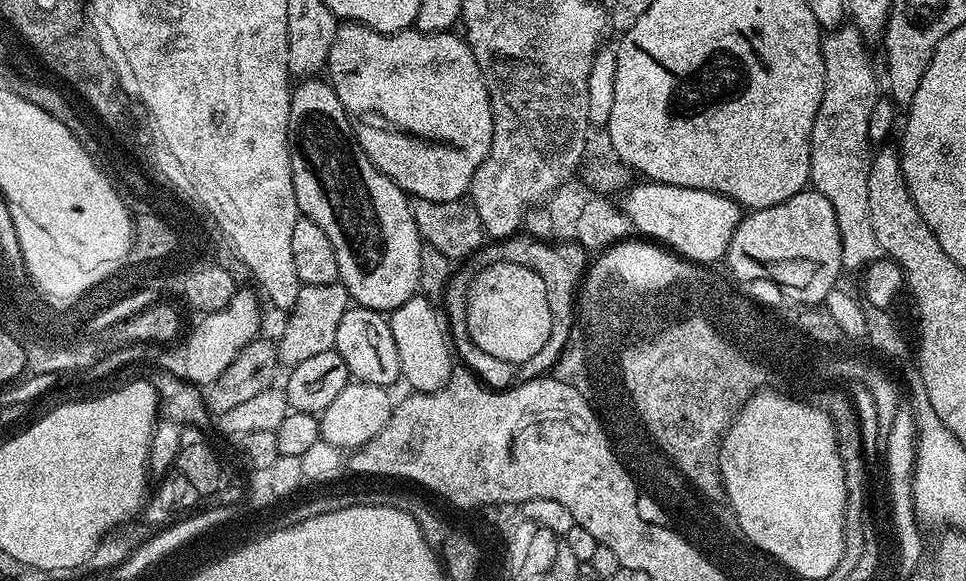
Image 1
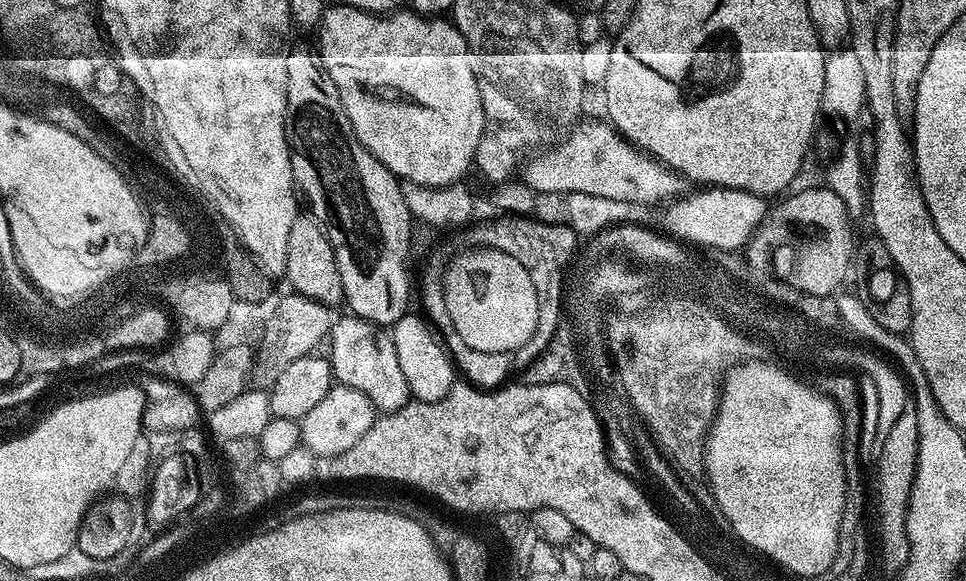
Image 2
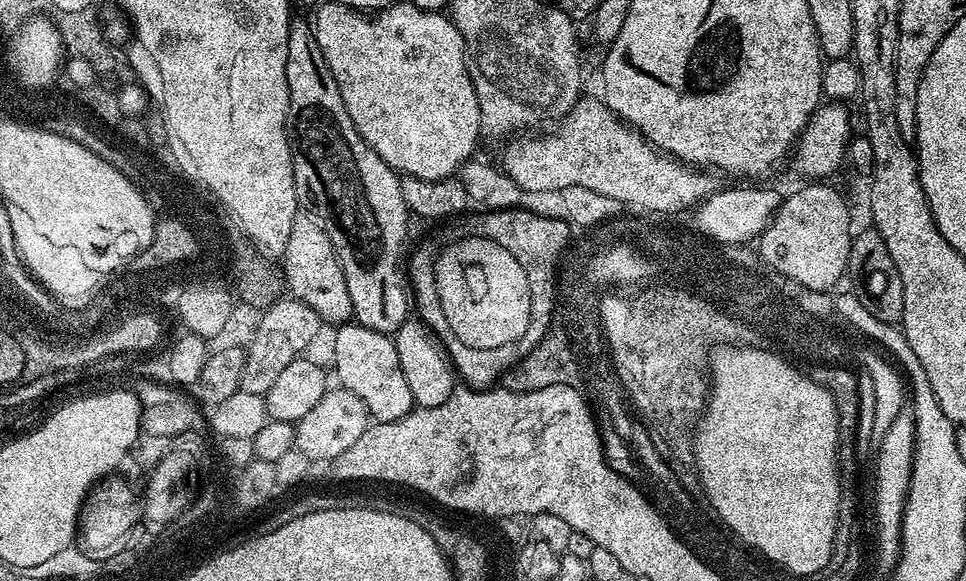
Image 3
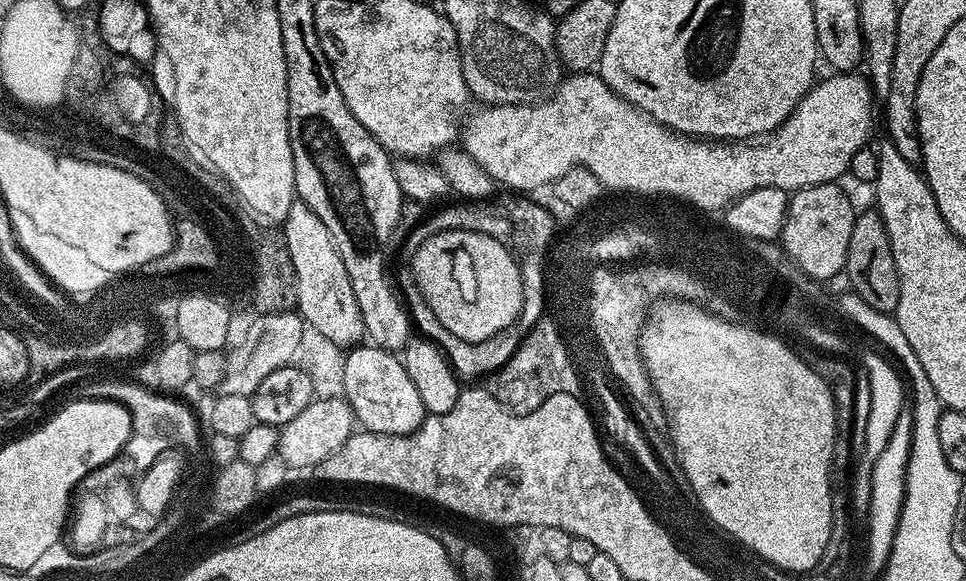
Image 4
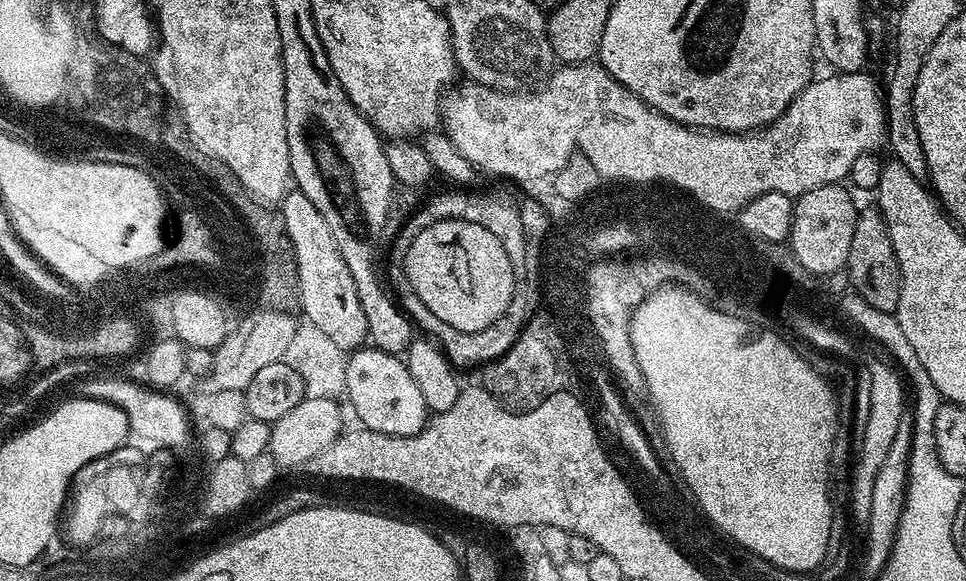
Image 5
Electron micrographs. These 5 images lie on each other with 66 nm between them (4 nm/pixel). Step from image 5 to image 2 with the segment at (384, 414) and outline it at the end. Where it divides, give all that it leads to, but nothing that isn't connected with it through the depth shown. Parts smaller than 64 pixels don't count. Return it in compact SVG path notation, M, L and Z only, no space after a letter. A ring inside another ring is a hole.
M344 314L344 317L333 323L330 333L333 377L339 383L350 386L354 390L362 390L381 413L387 414L398 410L410 399L406 386L406 377L402 374L402 366L398 366L398 354L394 351L391 335L381 325L363 320L361 316Z

